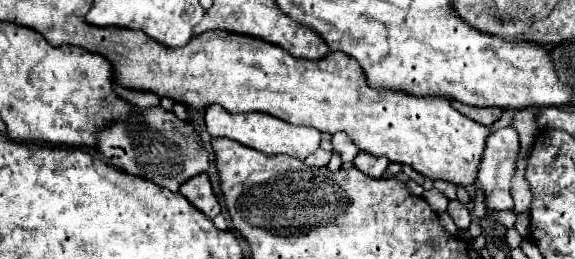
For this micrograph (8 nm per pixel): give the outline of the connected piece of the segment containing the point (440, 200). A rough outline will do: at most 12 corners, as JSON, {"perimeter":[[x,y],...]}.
{"perimeter":[[431,188],[423,192],[437,214],[447,210],[449,200],[443,192]]}

